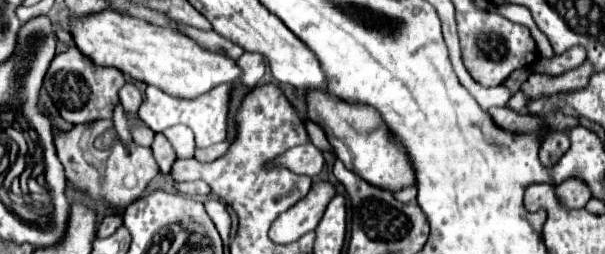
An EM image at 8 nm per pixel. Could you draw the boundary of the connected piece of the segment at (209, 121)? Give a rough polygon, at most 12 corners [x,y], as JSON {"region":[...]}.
{"region":[[150,85],[138,115],[152,131],[184,123],[196,145],[226,139],[230,85],[178,99]]}

